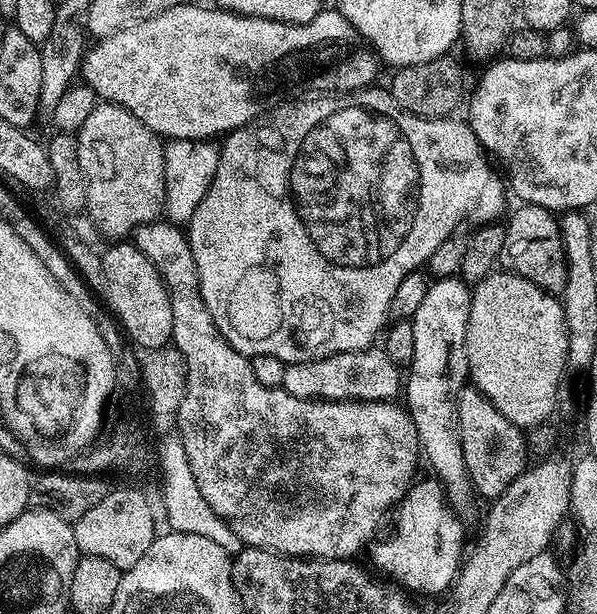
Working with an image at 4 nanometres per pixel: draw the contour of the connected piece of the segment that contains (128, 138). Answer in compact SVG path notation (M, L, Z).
M100 101L85 124L77 132L79 139L79 159L85 172L87 185L86 213L91 214L93 221L107 240L123 240L134 235L139 226L156 221L163 208L163 152L164 143L158 134L154 134L133 112L121 108L112 102Z

